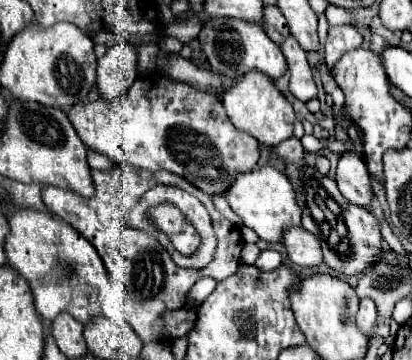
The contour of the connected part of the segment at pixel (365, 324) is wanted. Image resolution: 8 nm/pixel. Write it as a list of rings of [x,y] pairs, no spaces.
[[[360,299],[360,309],[358,309],[358,315],[356,315],[356,323],[368,339],[376,337],[378,309],[376,309],[376,303],[372,299]]]

